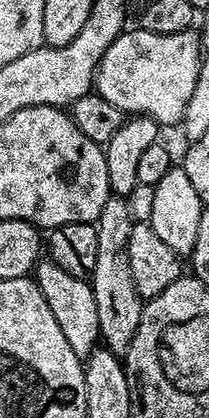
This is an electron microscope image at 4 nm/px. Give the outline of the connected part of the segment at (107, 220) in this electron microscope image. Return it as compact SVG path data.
M109 195L102 214L96 219L98 234L98 262L94 262L94 274L91 278L94 290L94 302L98 302L98 326L100 339L115 356L127 357L130 342L138 331L138 322L144 309L139 290L132 281L132 271L128 265L128 239L132 233L134 217L128 209L129 201L123 196Z

